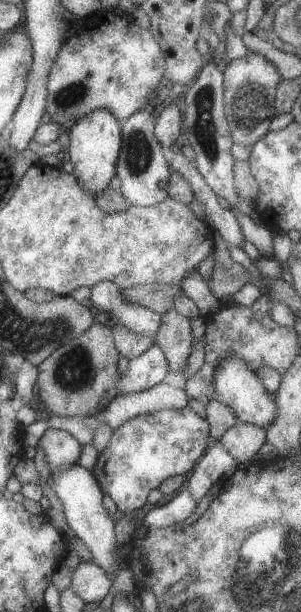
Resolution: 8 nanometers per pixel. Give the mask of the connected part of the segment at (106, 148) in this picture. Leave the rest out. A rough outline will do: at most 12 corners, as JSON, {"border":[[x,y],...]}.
{"border":[[94,109],[67,126],[68,159],[84,193],[116,175],[119,121]]}

